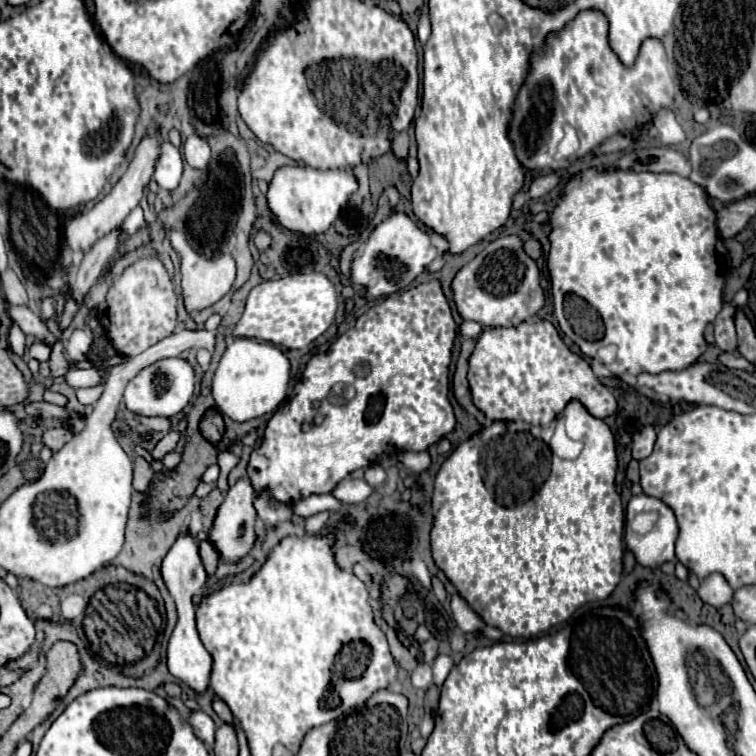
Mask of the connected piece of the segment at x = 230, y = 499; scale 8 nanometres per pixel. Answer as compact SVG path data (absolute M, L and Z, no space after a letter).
M247 477L239 479L229 491L223 501L223 505L217 511L213 531L209 533L209 541L213 541L215 549L221 553L221 557L227 557L229 561L239 561L243 555L249 553L249 549L255 543L255 509L251 507L255 499L255 489Z

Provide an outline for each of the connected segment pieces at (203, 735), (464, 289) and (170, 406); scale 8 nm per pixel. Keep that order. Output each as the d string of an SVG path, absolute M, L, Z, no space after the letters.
M195 711L189 719L195 735L199 735L199 739L205 743L205 745L213 745L215 743L215 723L213 719L203 713L203 711Z
M505 235L491 241L471 263L453 279L457 311L463 319L477 321L483 327L517 327L531 319L545 305L541 271L525 253L519 235Z
M169 357L169 359L161 359L149 367L145 367L141 373L137 373L125 387L123 393L123 403L129 411L137 413L137 415L147 415L147 417L173 417L177 413L181 413L193 393L195 393L195 369L189 365L187 359L183 357Z

